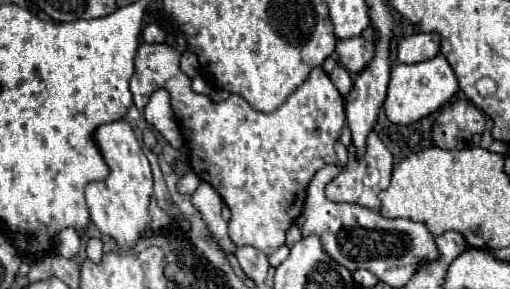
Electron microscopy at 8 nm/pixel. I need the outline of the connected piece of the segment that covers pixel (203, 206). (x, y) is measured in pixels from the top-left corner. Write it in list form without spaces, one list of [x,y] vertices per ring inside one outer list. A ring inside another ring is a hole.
[[[200,182],[200,186],[192,194],[192,204],[200,212],[204,224],[212,232],[214,240],[218,242],[218,246],[224,252],[234,252],[236,246],[228,238],[228,224],[220,216],[220,212],[222,212],[222,198],[220,198],[220,194],[210,184]]]

